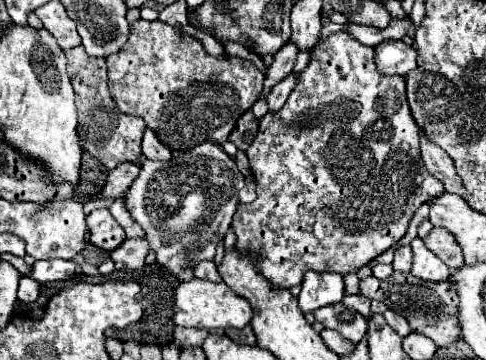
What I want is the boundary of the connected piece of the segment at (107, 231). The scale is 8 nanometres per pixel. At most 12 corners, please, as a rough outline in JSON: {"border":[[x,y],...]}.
{"border":[[108,209],[86,215],[90,243],[114,251],[126,239]]}

